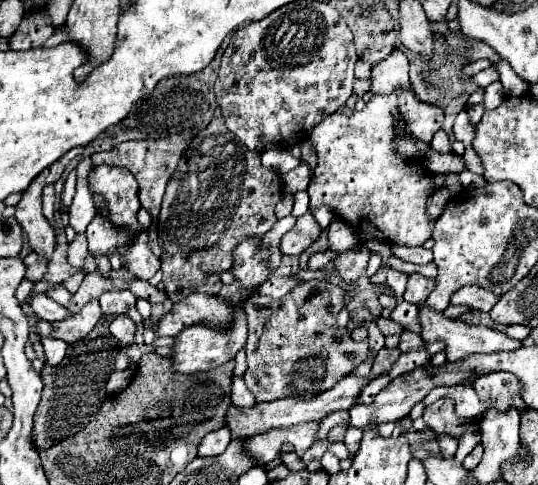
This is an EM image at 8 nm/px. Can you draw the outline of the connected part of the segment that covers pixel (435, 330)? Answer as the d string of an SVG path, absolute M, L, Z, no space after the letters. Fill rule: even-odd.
M420 307L420 323L422 323L422 341L428 345L428 343L434 343L434 341L442 341L446 347L444 347L444 353L446 353L446 361L450 363L456 363L456 361L462 361L464 357L468 355L480 355L480 353L496 353L496 351L512 351L516 347L522 345L522 341L518 339L512 339L500 331L494 331L490 327L484 327L484 325L470 325L470 323L464 323L460 319L446 319L442 313L436 313L428 307Z

